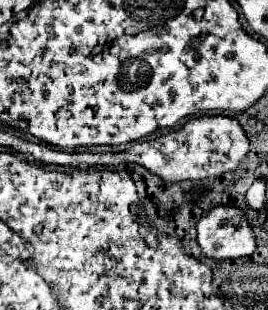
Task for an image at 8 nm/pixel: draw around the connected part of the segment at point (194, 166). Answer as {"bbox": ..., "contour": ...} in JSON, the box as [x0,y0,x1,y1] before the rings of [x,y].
{"bbox":[99,115,249,183],"contour":[[[203,115],[191,119],[177,131],[169,131],[153,141],[135,143],[119,153],[101,153],[99,165],[117,165],[117,163],[137,163],[147,167],[151,173],[159,175],[165,183],[175,183],[183,179],[207,179],[219,177],[223,173],[235,171],[239,163],[249,153],[249,139],[241,123],[225,115]]]}

